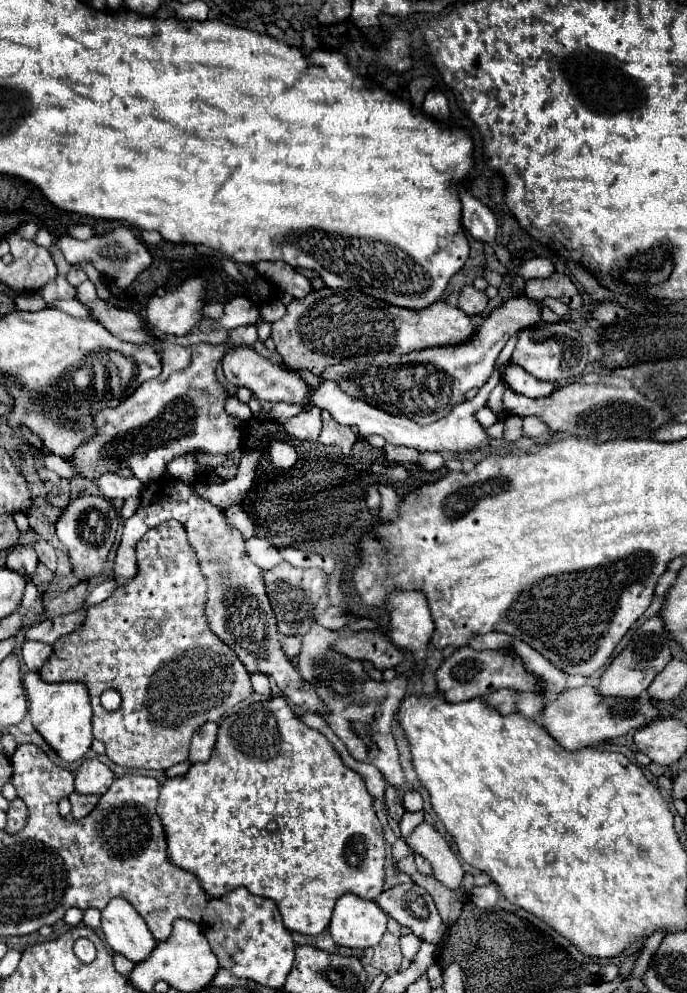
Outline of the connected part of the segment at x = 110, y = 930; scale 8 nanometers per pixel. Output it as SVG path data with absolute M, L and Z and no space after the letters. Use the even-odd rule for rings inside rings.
M121 897L111 899L101 911L101 929L107 945L133 963L147 959L157 945L143 917Z

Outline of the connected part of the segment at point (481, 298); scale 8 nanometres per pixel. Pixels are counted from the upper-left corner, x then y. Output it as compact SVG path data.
M465 287L459 295L459 309L465 311L467 315L479 315L487 307L487 295L475 287Z

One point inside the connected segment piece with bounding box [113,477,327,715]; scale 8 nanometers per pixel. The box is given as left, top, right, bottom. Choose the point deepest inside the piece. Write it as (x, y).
(238, 610)

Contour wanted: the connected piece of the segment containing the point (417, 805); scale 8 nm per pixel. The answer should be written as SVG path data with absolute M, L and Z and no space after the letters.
M407 791L407 793L403 795L403 807L405 807L407 811L421 811L421 809L423 809L423 799L421 799L421 795L419 795L417 791Z

